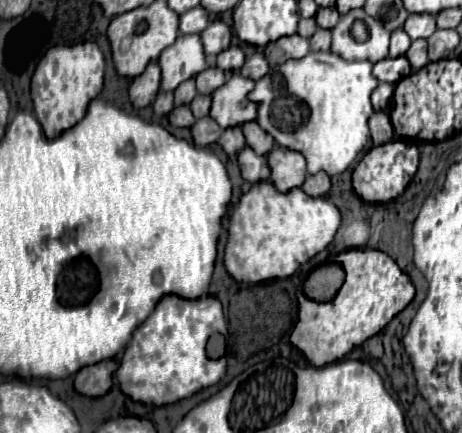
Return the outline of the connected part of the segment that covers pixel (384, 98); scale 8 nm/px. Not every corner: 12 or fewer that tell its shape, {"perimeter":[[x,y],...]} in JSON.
{"perimeter":[[380,83],[372,93],[374,111],[388,109],[394,85]]}

